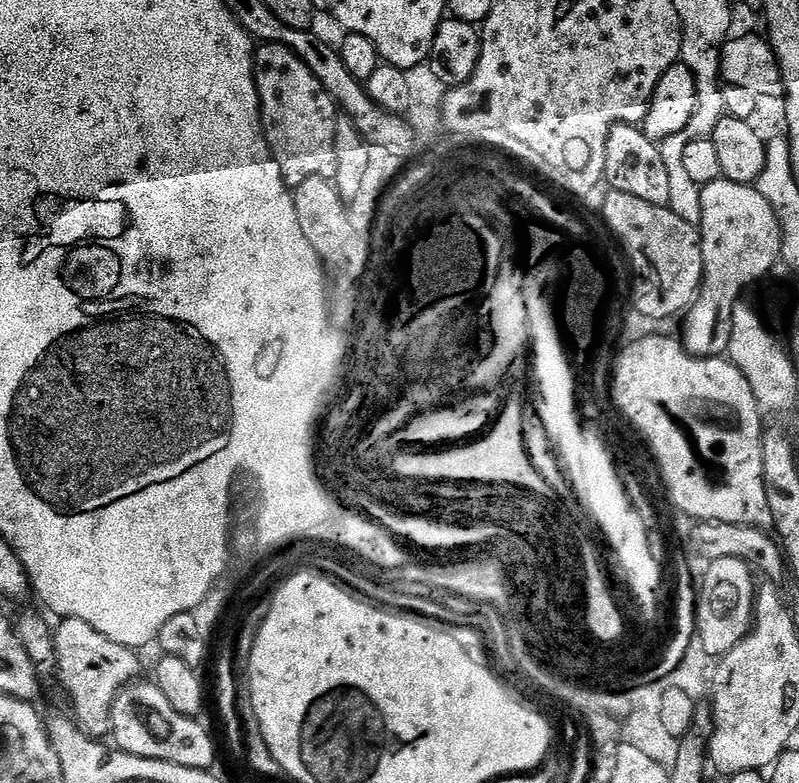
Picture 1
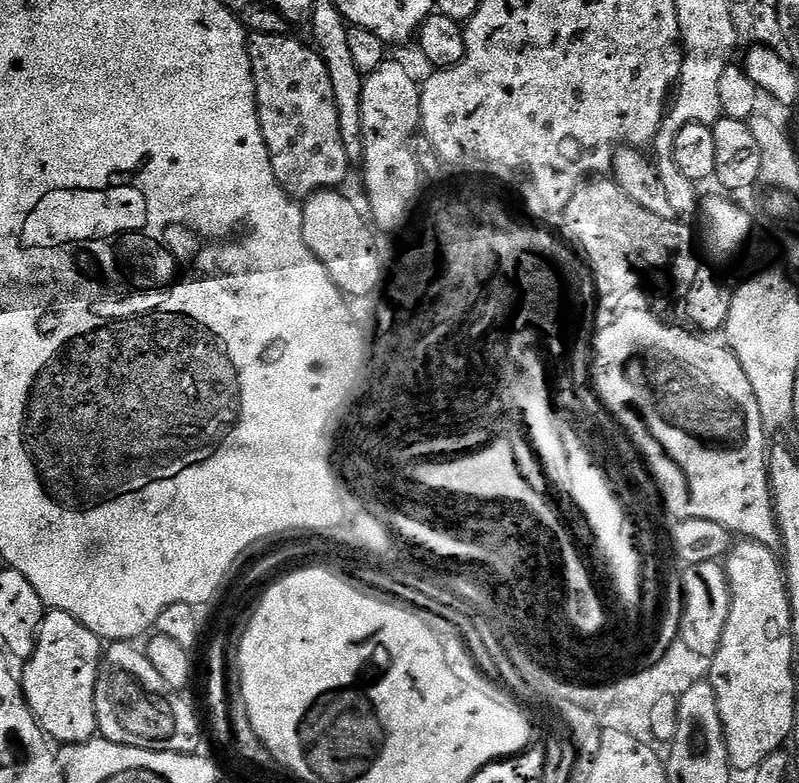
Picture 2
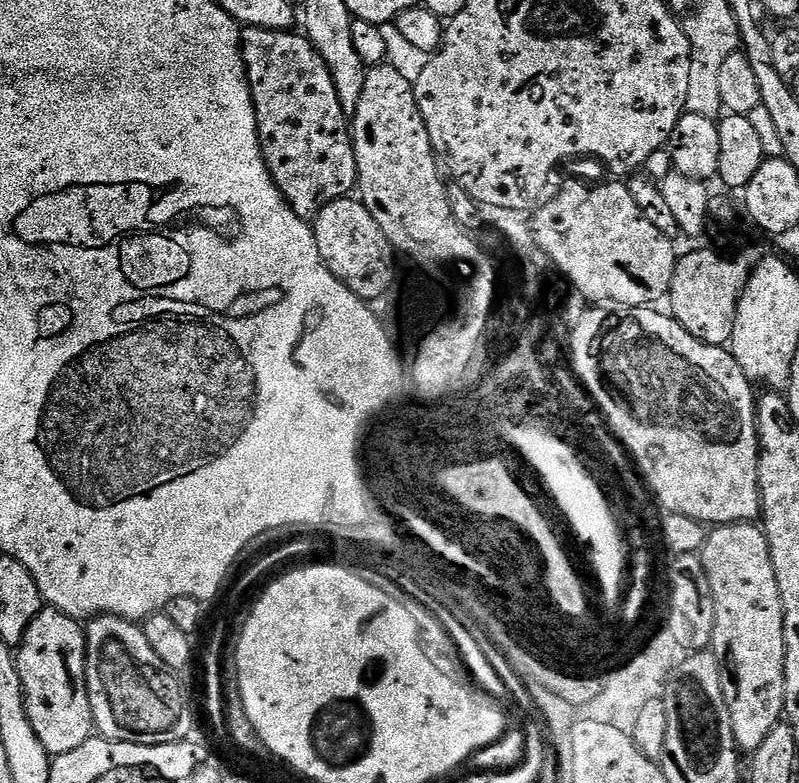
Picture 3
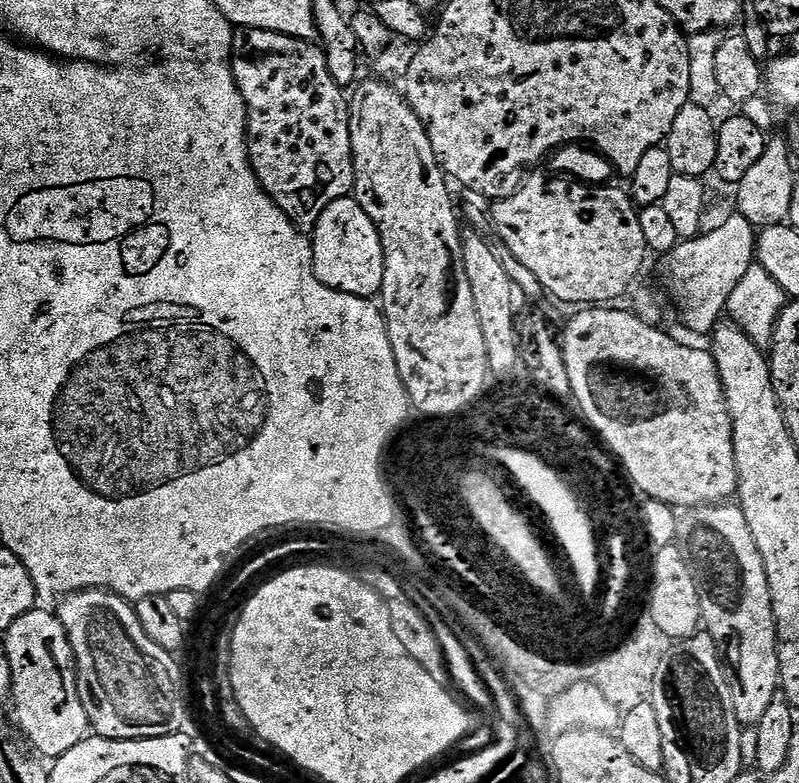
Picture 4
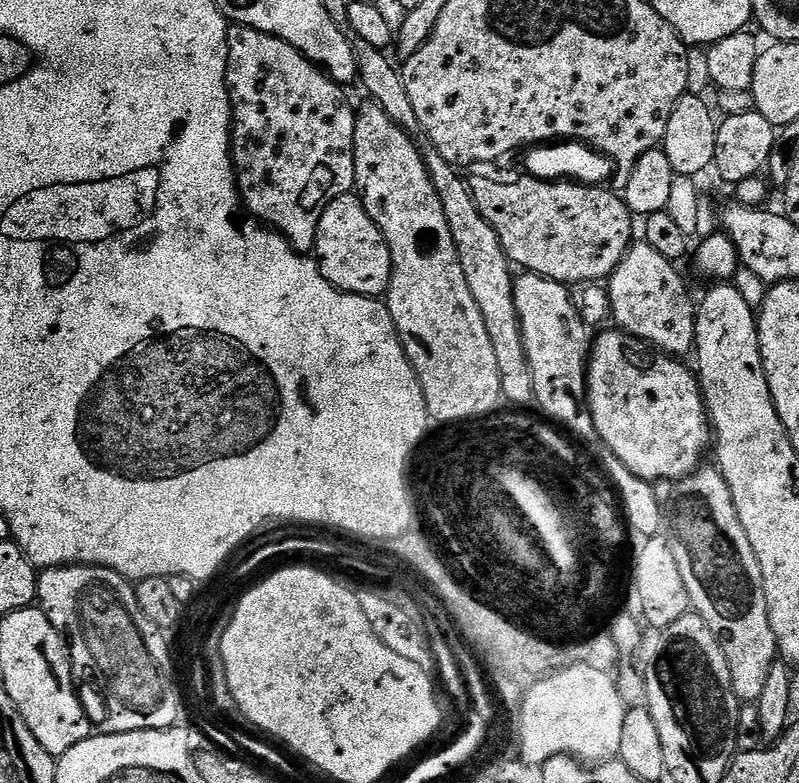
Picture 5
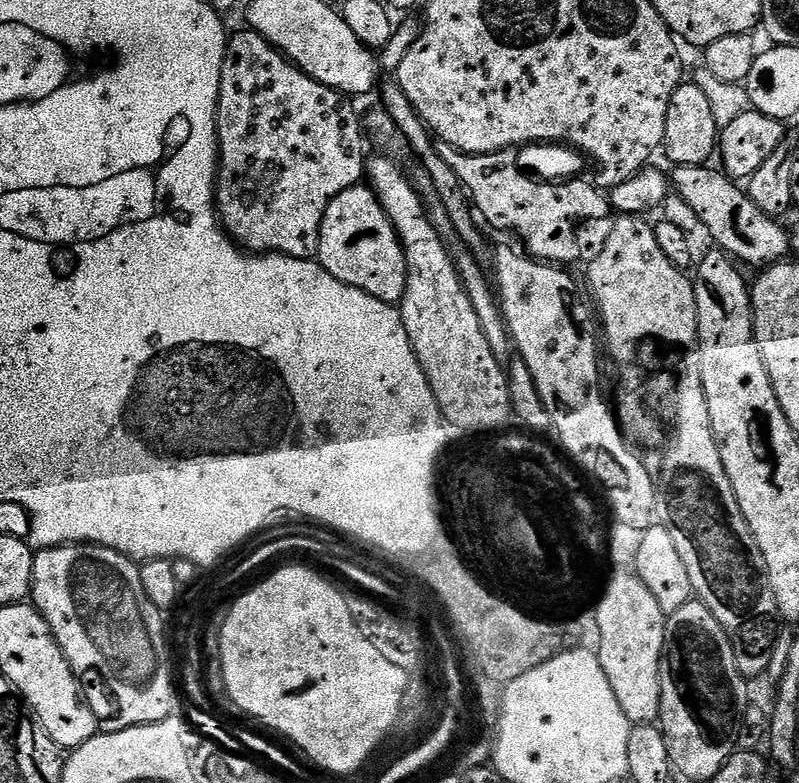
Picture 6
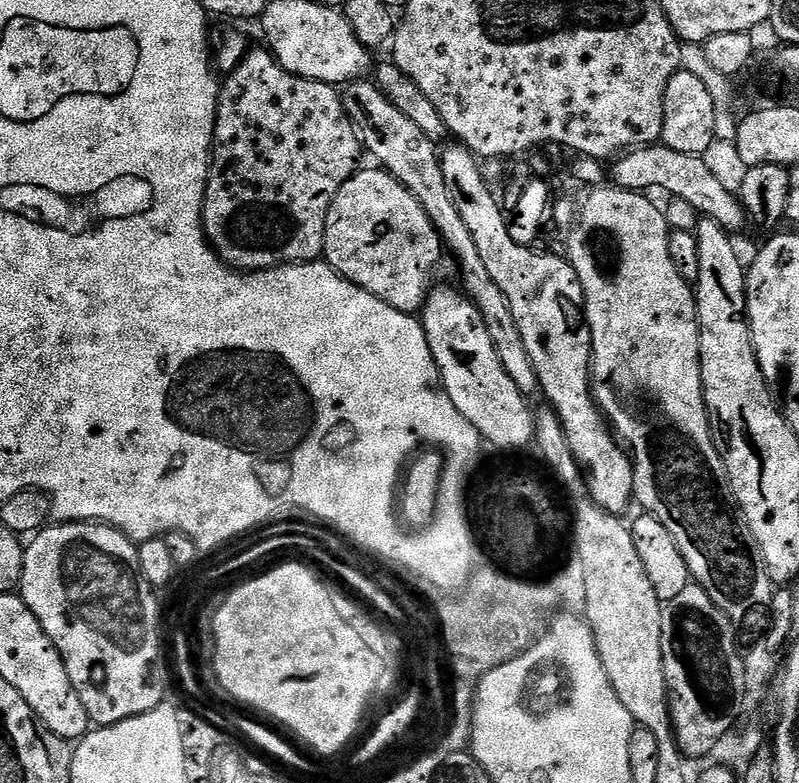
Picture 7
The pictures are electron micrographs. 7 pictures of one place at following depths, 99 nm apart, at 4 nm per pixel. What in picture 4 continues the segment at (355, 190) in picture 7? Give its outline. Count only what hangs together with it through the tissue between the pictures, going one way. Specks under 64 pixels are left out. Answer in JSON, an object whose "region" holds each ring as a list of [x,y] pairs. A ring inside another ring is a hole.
{"region":[[[351,195],[338,198],[322,210],[322,218],[311,233],[314,259],[312,270],[327,287],[342,294],[361,296],[363,300],[379,297],[384,273],[382,238],[366,210]]]}

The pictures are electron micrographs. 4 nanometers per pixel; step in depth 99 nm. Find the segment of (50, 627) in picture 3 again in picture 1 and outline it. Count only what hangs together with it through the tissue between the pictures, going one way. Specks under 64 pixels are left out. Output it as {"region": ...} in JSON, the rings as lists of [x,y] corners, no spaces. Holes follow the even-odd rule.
{"region":[[[78,618],[61,619],[55,625],[52,641],[56,647],[54,672],[60,675],[60,684],[72,703],[71,715],[89,737],[107,737],[114,698],[139,677],[136,676],[140,672],[140,660],[136,657],[139,655],[118,642],[110,642],[110,638],[106,638],[106,634],[98,634],[90,622],[82,622]]]}

